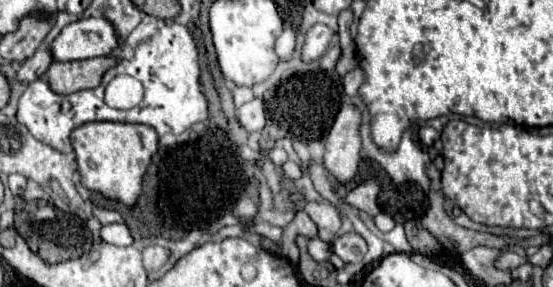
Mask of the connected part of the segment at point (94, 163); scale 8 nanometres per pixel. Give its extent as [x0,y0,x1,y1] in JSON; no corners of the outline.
[70,122,158,206]

